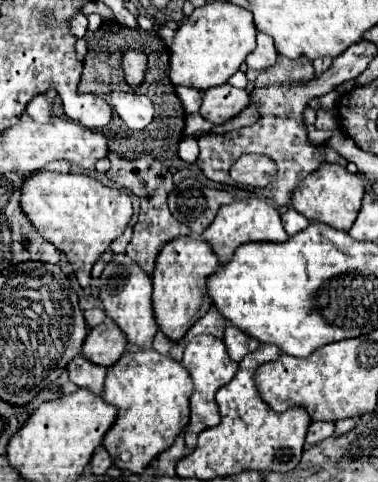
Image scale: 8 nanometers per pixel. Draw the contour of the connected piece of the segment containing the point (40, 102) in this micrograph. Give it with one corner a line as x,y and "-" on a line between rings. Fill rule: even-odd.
42,94
34,96
34,100
30,100
30,104
26,106
26,114
30,118
34,118
36,122
48,122
52,118
50,106
48,106
48,102
46,102
46,98

